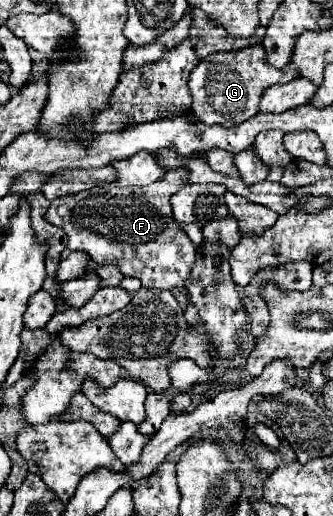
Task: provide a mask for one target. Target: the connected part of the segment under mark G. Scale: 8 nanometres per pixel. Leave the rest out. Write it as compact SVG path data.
M260 44L236 50L228 60L226 58L216 58L216 62L212 62L210 58L200 60L188 80L188 88L192 92L192 114L204 124L234 126L258 112L258 100L262 96L262 90L278 82L290 82L298 76L300 76L298 70L290 64L286 64L284 68L270 66L266 62L266 50Z

